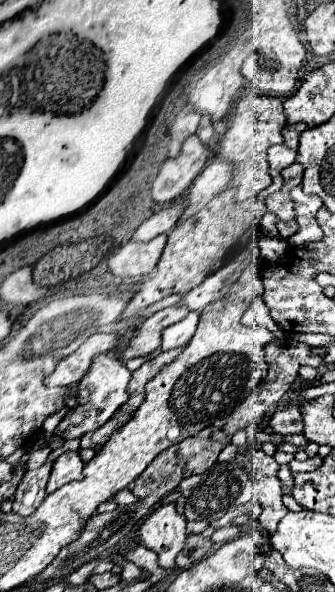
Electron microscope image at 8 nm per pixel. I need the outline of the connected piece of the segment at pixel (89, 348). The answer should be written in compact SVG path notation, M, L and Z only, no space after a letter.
M96 333L92 337L88 337L72 355L64 357L56 369L44 379L46 387L74 387L78 383L78 379L82 379L86 375L86 371L90 369L90 363L96 355L100 353L108 353L114 349L114 345L118 343L116 335L104 335L104 333Z

